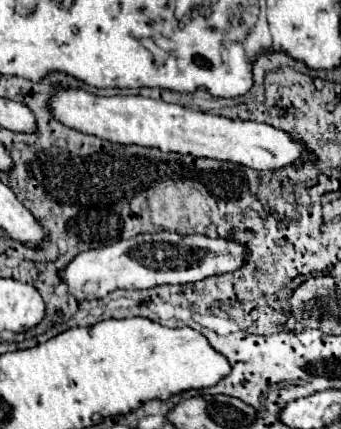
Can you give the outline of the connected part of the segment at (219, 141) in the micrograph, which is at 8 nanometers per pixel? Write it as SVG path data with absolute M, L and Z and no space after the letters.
M58 89L50 101L52 115L80 133L88 133L110 143L156 147L170 153L188 153L194 157L210 157L218 161L238 163L256 171L276 171L286 165L304 165L314 161L304 141L296 141L290 133L268 123L234 121L210 113L194 111L182 105L170 105L148 97L96 97L82 89Z

